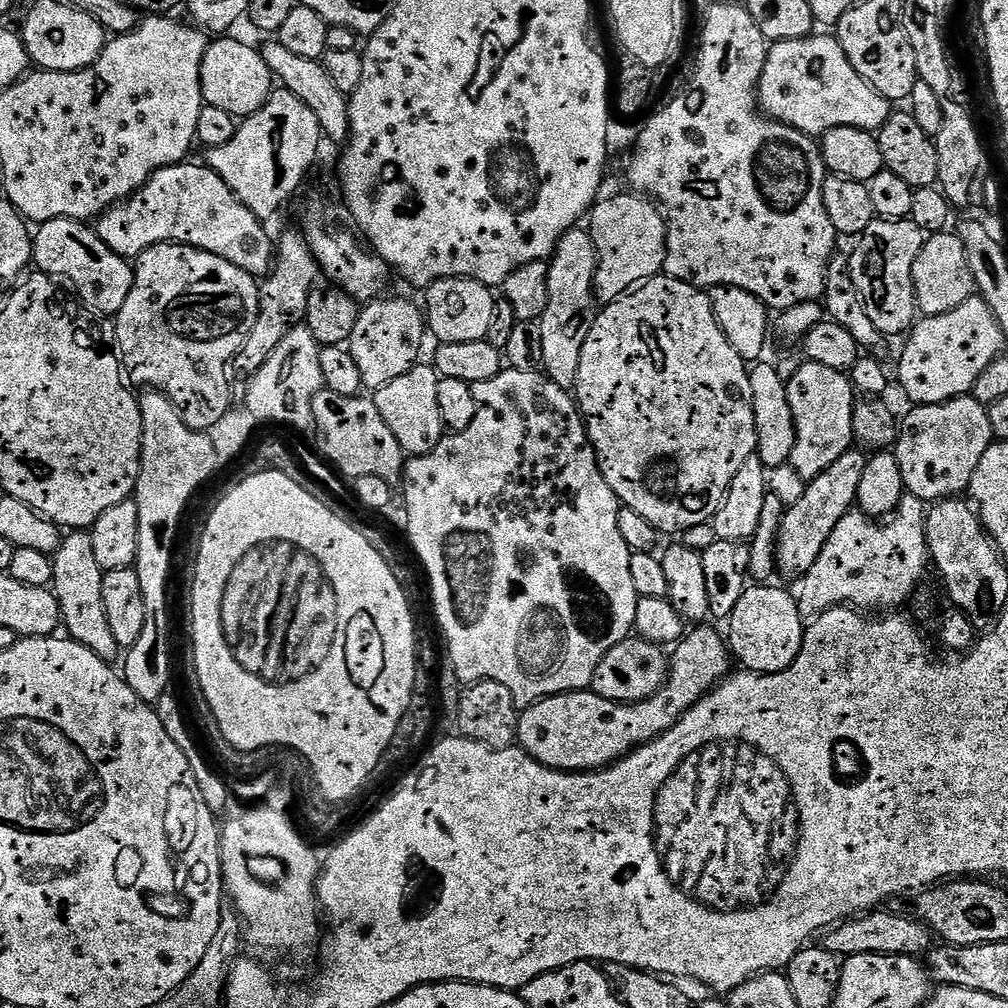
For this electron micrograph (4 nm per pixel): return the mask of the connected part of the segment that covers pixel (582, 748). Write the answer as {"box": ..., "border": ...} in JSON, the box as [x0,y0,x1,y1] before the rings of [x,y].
{"box":[516,626,730,770],"border":[[[696,626],[687,633],[671,649],[670,671],[667,673],[664,685],[656,689],[650,696],[645,696],[635,702],[607,700],[591,690],[560,692],[557,696],[545,696],[537,699],[528,709],[519,713],[520,721],[516,727],[516,738],[519,747],[528,752],[540,764],[547,768],[561,770],[599,770],[623,760],[629,752],[656,739],[666,730],[670,730],[680,720],[685,712],[690,711],[703,696],[708,695],[717,684],[729,675],[730,649],[725,637],[720,636],[708,626]]]}

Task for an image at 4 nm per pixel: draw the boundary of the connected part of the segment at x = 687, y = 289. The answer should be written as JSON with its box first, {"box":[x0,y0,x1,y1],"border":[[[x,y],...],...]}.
{"box":[574,278,756,534],"border":[[[671,278],[649,280],[631,294],[601,307],[590,334],[586,334],[586,346],[582,346],[582,362],[578,362],[574,396],[583,415],[589,441],[596,450],[600,473],[623,507],[642,514],[642,518],[646,518],[646,522],[650,522],[662,534],[680,534],[685,529],[709,523],[723,504],[734,474],[738,474],[738,470],[756,452],[756,419],[752,409],[750,368],[744,365],[739,350],[732,344],[735,343],[729,336],[722,334],[714,318],[711,295],[707,291],[693,288],[691,284],[685,284],[683,280]]]}

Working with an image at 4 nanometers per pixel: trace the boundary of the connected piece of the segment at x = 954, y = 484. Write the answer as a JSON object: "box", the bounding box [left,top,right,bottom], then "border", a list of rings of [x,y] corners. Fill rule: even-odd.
{"box":[894,395,994,502],"border":[[[967,395],[947,400],[944,404],[925,404],[911,410],[913,412],[904,420],[904,437],[901,440],[899,437],[894,444],[894,455],[900,463],[907,495],[917,496],[925,502],[939,502],[959,497],[960,491],[963,488],[965,491],[971,485],[976,467],[994,440],[988,408],[979,404],[971,395]]]}

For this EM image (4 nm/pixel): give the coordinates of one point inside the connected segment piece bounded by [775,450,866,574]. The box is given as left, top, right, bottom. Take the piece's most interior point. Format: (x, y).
(804, 529)

